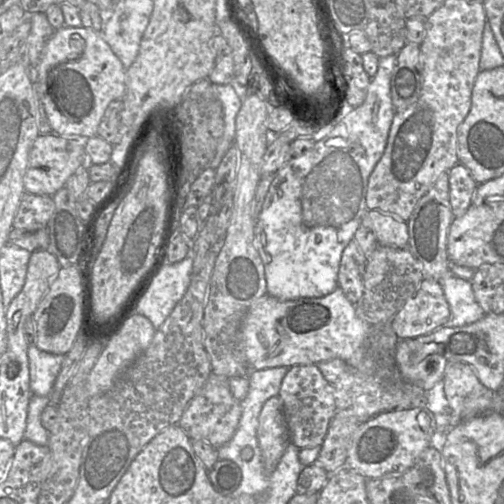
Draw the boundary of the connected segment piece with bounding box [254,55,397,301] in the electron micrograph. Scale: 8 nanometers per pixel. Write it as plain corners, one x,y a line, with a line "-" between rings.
397,55
380,58
364,103
348,108
328,135
304,155
292,157
275,173
254,229
254,245
264,265
267,294
283,301
320,298
338,287
341,256
369,211
366,205
368,180
384,154
395,115
390,82
396,64

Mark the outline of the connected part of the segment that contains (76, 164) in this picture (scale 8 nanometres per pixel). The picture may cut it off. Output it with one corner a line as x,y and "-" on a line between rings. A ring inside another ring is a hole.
39,135
34,141
23,178
25,192
53,196
64,187
69,177
82,165
88,164
84,145
80,140
67,139
62,136

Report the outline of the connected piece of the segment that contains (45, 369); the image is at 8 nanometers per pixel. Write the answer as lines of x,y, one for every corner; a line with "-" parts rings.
29,345
27,357
31,393
36,396
49,396
62,367
64,355
47,353
36,345

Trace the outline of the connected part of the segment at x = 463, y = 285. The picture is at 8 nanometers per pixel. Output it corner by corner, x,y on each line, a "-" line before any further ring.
452,274
443,278
440,284
450,309
448,326
465,326
485,316
484,310
475,299
471,281

